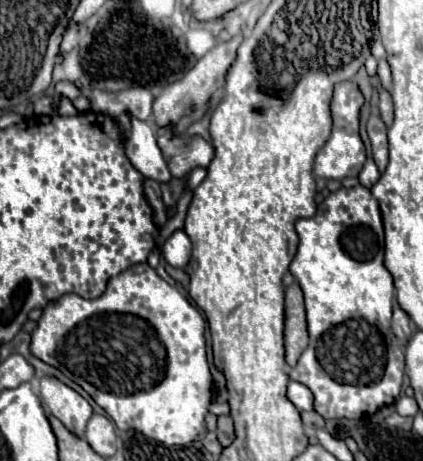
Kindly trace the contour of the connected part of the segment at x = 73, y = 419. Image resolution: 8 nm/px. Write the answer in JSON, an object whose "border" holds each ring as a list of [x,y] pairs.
{"border":[[[43,377],[39,389],[41,401],[47,405],[49,413],[57,417],[73,435],[83,437],[87,421],[91,419],[93,411],[87,399],[83,399],[77,391],[67,387],[55,377]]]}

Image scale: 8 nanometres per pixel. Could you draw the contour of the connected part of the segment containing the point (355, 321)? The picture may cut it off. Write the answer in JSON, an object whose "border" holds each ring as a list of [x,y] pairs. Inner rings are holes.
{"border":[[[357,185],[353,189],[341,187],[319,205],[313,217],[297,219],[295,229],[299,235],[299,249],[289,269],[299,281],[305,295],[311,341],[299,357],[297,365],[289,371],[289,377],[307,385],[313,391],[315,411],[321,417],[369,417],[381,407],[395,403],[401,393],[405,371],[405,353],[391,331],[395,287],[391,273],[383,265],[383,221],[379,203],[363,185]]]}

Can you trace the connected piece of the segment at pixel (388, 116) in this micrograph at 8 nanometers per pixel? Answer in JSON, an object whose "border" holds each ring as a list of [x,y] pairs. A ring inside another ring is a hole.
{"border":[[[379,89],[379,109],[381,109],[381,119],[391,125],[393,121],[393,101],[391,101],[391,95],[383,89]]]}

